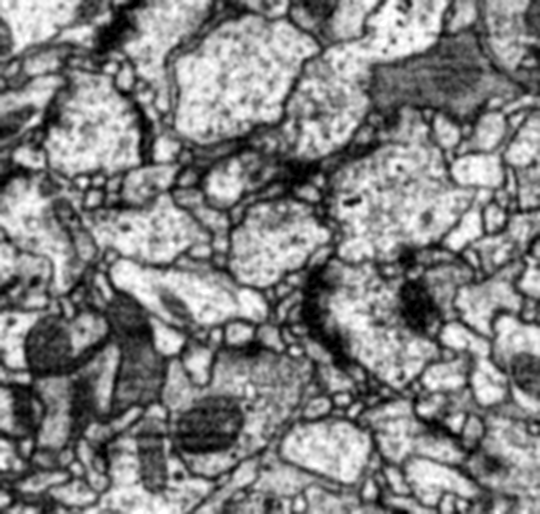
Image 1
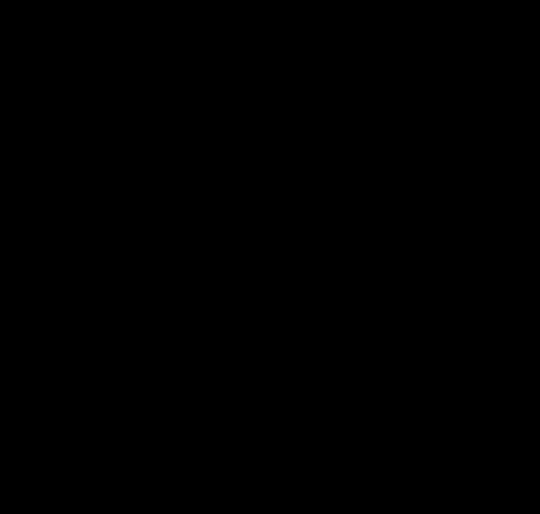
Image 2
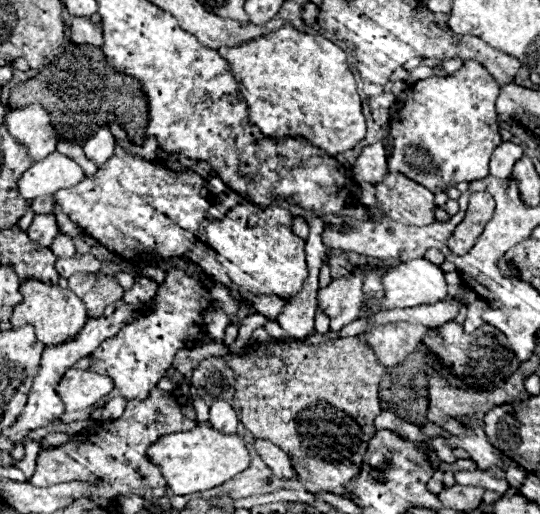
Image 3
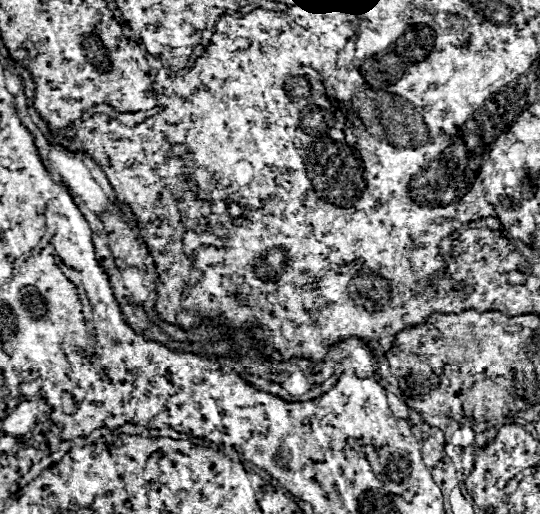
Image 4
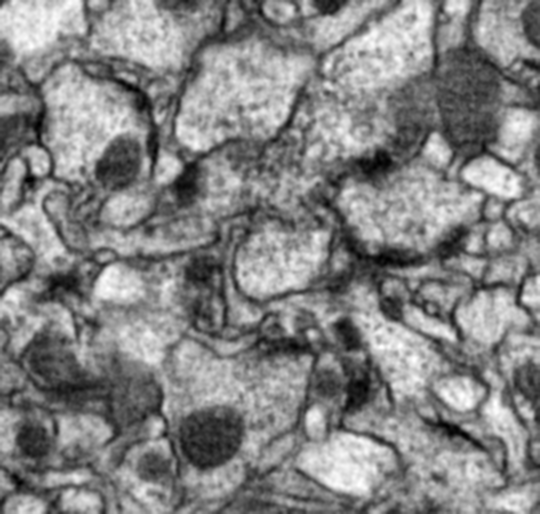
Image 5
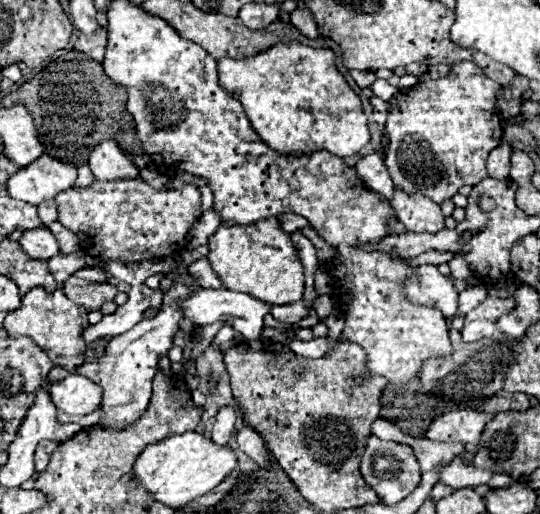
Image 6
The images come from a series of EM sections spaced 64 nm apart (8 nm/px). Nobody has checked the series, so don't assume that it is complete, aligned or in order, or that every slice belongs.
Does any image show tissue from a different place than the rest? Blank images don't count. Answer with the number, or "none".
4

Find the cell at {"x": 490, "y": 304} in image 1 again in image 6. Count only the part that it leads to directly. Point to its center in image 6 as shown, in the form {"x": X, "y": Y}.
{"x": 56, "y": 325}

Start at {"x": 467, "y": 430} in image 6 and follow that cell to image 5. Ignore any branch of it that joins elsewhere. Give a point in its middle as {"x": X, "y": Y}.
{"x": 88, "y": 430}

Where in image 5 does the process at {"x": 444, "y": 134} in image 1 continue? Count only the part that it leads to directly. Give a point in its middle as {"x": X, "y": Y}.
{"x": 436, "y": 152}

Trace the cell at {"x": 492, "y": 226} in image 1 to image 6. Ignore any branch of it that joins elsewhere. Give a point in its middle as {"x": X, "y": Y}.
{"x": 39, "y": 243}

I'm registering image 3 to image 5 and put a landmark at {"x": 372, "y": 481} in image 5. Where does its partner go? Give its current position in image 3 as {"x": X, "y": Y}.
{"x": 167, "y": 481}

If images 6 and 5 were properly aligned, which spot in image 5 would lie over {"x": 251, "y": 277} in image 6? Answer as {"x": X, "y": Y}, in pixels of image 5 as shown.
{"x": 288, "y": 277}

